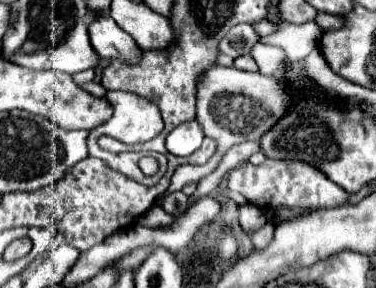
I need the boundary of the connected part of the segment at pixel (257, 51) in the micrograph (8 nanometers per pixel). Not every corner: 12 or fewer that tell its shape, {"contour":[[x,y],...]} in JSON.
{"contour":[[262,42],[250,56],[268,76],[284,68],[288,60],[282,48]]}

